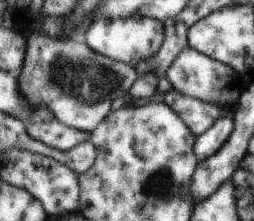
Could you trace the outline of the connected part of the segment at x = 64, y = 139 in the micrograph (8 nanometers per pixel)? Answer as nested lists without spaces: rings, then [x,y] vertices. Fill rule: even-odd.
[[[55,119],[29,124],[26,132],[36,141],[60,151],[73,149],[75,145],[89,141],[91,134],[84,130],[68,127]]]

